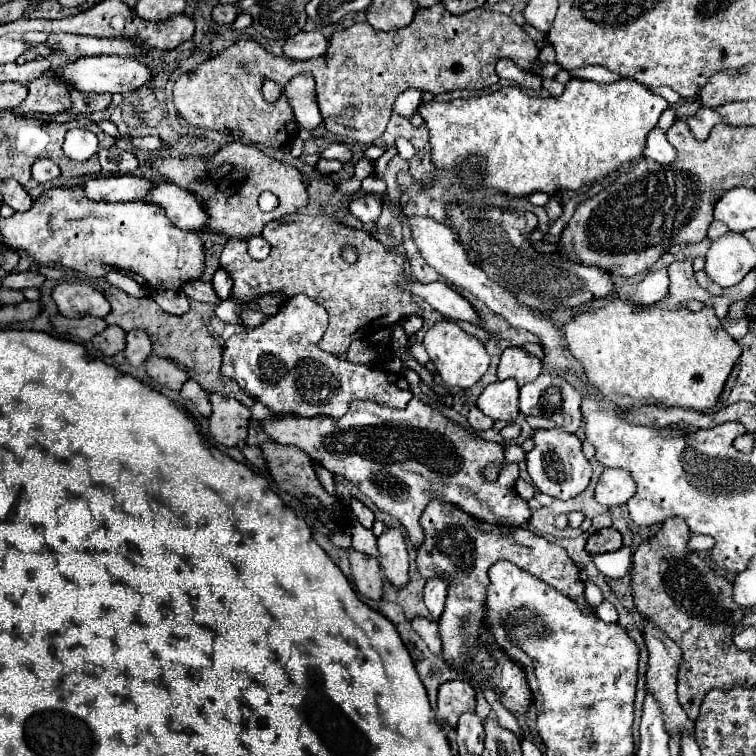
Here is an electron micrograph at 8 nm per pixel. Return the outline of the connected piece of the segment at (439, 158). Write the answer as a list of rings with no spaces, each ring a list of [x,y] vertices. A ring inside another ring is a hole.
[[[573,78],[565,92],[557,98],[533,98],[515,86],[501,88],[499,92],[473,96],[467,100],[427,102],[419,108],[429,126],[431,158],[437,168],[461,170],[465,156],[483,158],[483,174],[479,182],[483,188],[495,188],[513,196],[527,196],[533,192],[557,194],[563,190],[579,190],[591,182],[603,180],[607,174],[617,172],[621,164],[639,160],[645,148],[645,138],[659,116],[667,108],[667,100],[653,94],[635,78],[621,78],[613,84],[597,84],[591,80]]]

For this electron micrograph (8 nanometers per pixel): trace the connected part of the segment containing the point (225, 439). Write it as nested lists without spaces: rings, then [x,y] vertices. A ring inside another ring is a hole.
[[[211,394],[213,414],[209,418],[209,432],[223,446],[237,446],[247,438],[251,410],[233,398]]]

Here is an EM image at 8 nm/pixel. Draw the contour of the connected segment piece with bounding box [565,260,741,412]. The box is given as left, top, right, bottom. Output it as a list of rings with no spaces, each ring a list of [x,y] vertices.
[[[673,262],[669,266],[669,280],[669,296],[659,304],[637,308],[615,298],[607,306],[583,312],[565,324],[569,352],[583,364],[589,384],[615,406],[649,404],[699,412],[713,408],[741,356],[739,344],[725,332],[711,308],[703,308],[701,312],[681,308],[682,302],[689,298],[709,298],[705,290],[699,292],[693,262]]]

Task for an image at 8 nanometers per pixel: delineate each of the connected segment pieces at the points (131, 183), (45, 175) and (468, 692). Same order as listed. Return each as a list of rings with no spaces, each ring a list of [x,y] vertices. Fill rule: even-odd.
[[[125,174],[125,176],[109,176],[109,178],[89,178],[83,184],[85,194],[91,200],[105,200],[105,202],[127,202],[127,200],[143,200],[147,192],[155,188],[153,180]]]
[[[39,158],[35,164],[33,164],[33,178],[43,184],[43,182],[49,182],[53,178],[59,176],[59,166],[49,160],[49,158]]]
[[[449,680],[439,686],[437,694],[437,718],[447,722],[449,726],[457,726],[457,720],[465,712],[475,712],[475,688],[465,680]]]

